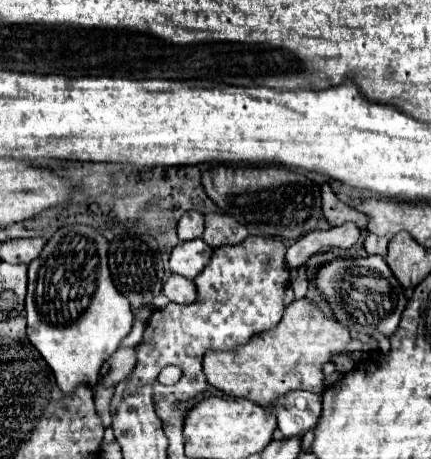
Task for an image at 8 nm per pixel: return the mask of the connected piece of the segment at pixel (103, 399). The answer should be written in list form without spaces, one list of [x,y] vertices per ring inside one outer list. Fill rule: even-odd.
[[[98,385],[94,391],[94,403],[96,403],[96,413],[102,419],[104,427],[110,427],[110,423],[112,423],[110,409],[108,409],[110,399],[112,399],[112,391],[106,391],[106,389],[102,389],[102,385]]]

